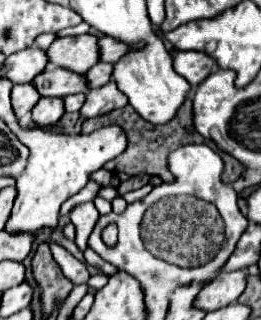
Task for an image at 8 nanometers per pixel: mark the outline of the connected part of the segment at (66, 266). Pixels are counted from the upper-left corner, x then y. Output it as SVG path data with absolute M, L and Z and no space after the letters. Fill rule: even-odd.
M49 240L49 246L51 246L51 254L53 254L53 260L57 260L59 268L63 270L63 274L73 282L73 284L87 284L89 282L89 272L87 272L87 266L83 262L79 262L77 258L73 258L63 246L59 246L57 242Z

